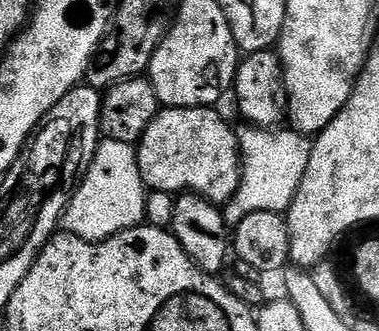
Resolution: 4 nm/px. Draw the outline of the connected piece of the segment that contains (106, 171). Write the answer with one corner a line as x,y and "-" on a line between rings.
103,139
91,164
82,172
83,180
61,219
61,227
66,234
76,235
90,243
100,243
102,239
138,227
145,219
145,201
148,188
143,186
139,156
136,148
125,141

